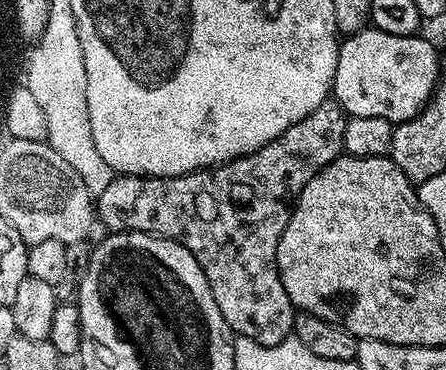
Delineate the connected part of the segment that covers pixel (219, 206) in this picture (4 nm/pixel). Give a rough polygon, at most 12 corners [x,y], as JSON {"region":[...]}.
{"region":[[319,105],[258,151],[118,174],[113,233],[183,245],[234,336],[290,338],[277,250],[297,195],[345,149]]}

